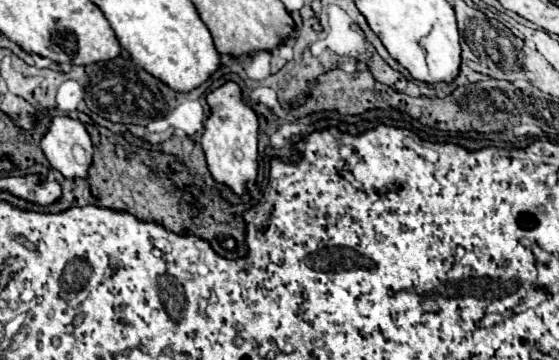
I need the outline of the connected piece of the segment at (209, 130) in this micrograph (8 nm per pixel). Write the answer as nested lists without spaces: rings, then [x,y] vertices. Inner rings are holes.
[[[226,82],[218,90],[210,92],[206,100],[212,108],[202,134],[202,150],[208,170],[214,182],[220,182],[234,194],[244,196],[258,178],[258,118],[252,108],[242,102],[240,88],[234,82]]]

